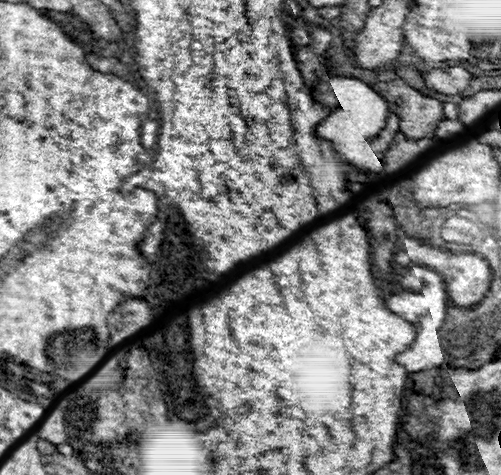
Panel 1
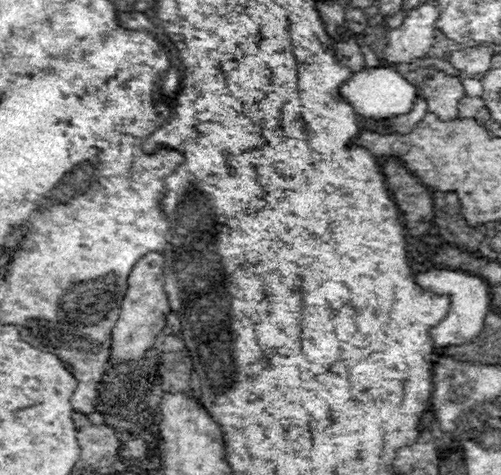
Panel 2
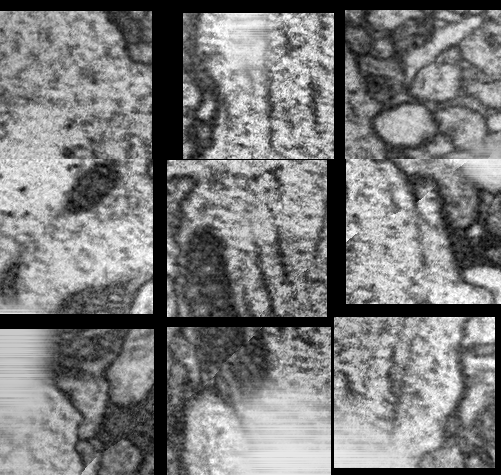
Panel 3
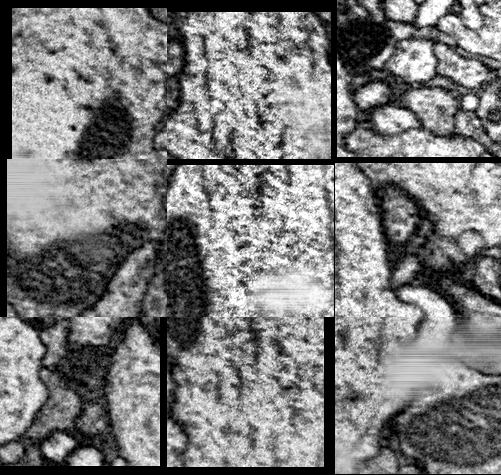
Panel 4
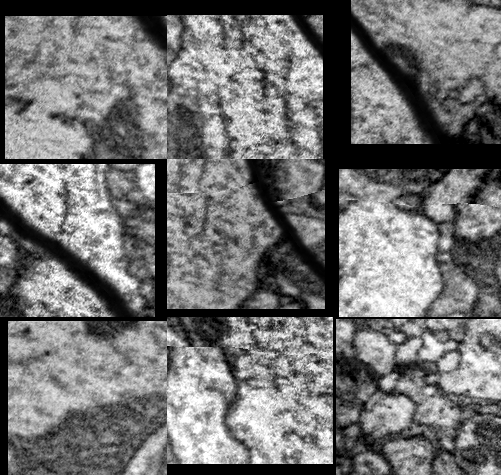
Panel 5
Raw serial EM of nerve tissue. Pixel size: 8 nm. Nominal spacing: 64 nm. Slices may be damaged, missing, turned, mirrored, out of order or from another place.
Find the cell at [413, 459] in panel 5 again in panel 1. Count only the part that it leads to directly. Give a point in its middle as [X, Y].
[418, 112]

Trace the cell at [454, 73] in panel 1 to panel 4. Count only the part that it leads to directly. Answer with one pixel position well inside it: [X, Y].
[470, 74]

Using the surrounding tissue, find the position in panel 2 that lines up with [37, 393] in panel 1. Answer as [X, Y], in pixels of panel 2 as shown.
[55, 344]

